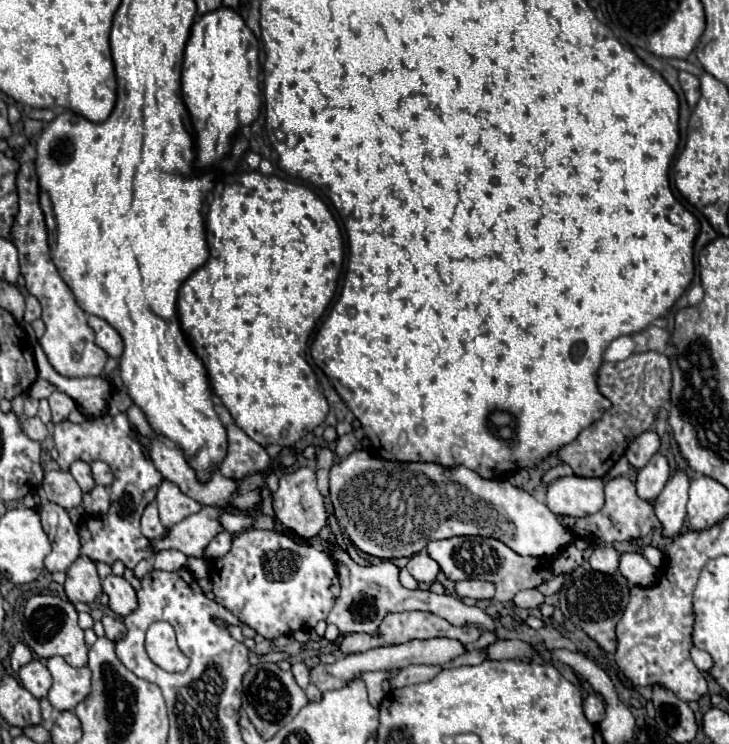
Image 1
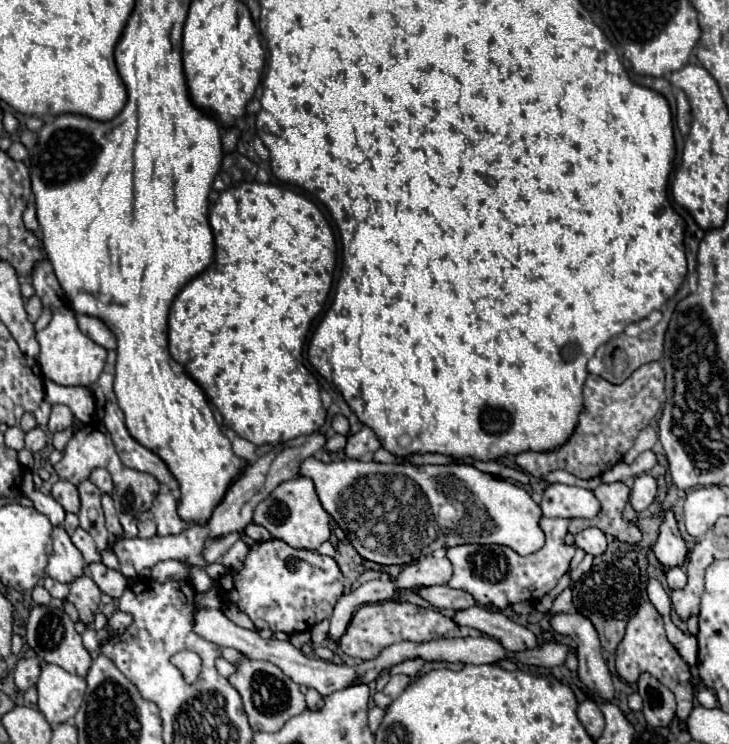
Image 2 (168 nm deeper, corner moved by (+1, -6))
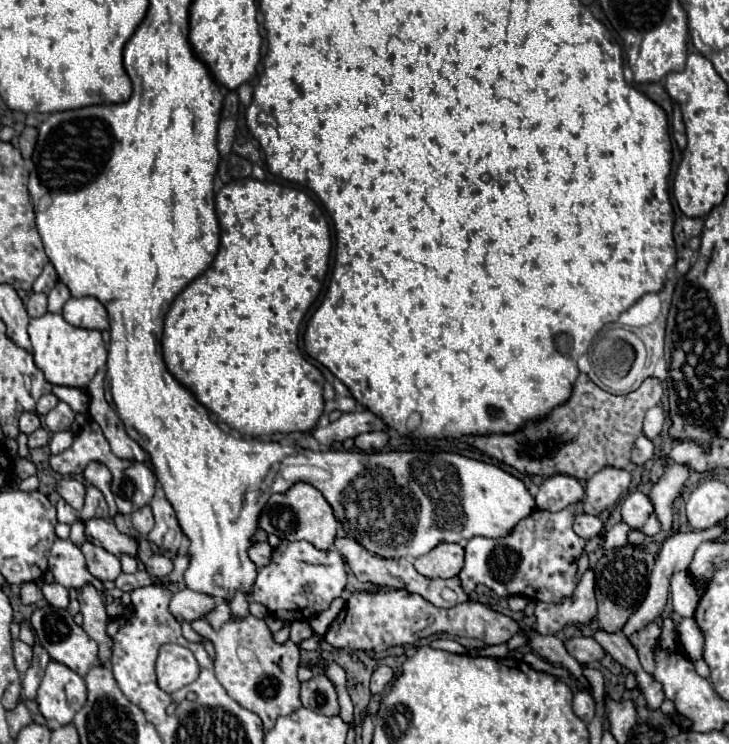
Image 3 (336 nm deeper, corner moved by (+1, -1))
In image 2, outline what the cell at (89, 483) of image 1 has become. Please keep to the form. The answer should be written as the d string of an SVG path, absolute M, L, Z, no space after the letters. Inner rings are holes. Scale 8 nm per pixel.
M89 480L81 482L77 488L79 488L79 496L81 496L81 512L79 512L81 528L93 536L93 540L97 544L97 552L101 554L101 562L113 570L119 570L117 558L107 550L109 532L105 528L99 488L95 488L95 484L91 484Z

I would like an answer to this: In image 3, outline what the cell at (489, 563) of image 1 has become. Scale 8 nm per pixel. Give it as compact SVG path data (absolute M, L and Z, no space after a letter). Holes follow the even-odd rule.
M535 509L527 519L523 519L523 523L509 535L509 537L501 537L501 539L487 539L487 537L473 537L467 541L465 549L465 565L461 569L461 573L457 575L461 581L461 587L465 593L475 591L477 585L485 585L491 591L495 591L499 597L513 597L513 595L521 595L521 597L531 597L533 601L561 601L565 597L569 597L573 593L573 589L577 587L577 565L575 565L575 557L581 553L585 539L579 539L573 531L573 511L571 509L563 509L557 513L551 511L543 511L543 509Z

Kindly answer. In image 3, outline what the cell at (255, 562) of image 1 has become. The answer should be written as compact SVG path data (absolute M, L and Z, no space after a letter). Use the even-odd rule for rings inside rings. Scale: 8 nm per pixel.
M283 539L279 547L273 549L269 565L257 571L257 579L251 589L251 599L265 605L269 613L281 621L309 621L321 611L329 609L331 601L341 597L347 585L347 571L343 557L335 547L327 551L315 549L307 541L287 541Z

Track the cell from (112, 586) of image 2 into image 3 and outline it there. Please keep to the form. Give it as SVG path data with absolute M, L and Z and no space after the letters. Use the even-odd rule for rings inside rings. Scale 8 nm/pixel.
M83 543L81 551L87 559L89 573L99 581L115 581L121 573L121 563L115 555L105 551L103 547L95 547L93 543Z

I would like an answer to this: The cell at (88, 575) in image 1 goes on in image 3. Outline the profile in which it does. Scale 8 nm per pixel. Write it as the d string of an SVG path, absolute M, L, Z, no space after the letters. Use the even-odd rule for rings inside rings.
M85 585L79 591L79 603L81 603L81 615L83 615L83 629L85 633L99 643L99 659L105 663L111 655L111 639L105 633L107 625L107 613L103 603L103 593L95 589L93 585Z

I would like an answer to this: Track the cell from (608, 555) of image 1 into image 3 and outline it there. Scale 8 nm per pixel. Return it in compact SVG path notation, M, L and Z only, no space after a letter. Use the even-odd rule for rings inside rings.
M575 515L575 523L573 523L573 531L583 537L583 539L593 539L597 535L601 535L601 529L603 529L603 523L599 517L593 517L593 515Z

